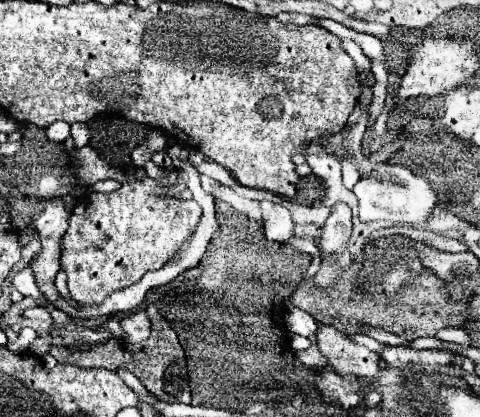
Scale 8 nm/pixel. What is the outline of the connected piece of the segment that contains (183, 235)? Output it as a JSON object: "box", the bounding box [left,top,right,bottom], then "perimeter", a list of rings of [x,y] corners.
{"box":[60,176,200,304],"perimeter":[[[148,176],[126,182],[110,194],[88,192],[78,200],[70,228],[62,236],[60,266],[68,276],[70,296],[78,304],[100,304],[112,292],[136,284],[146,272],[160,270],[186,244],[200,214],[194,200],[178,202]]]}

